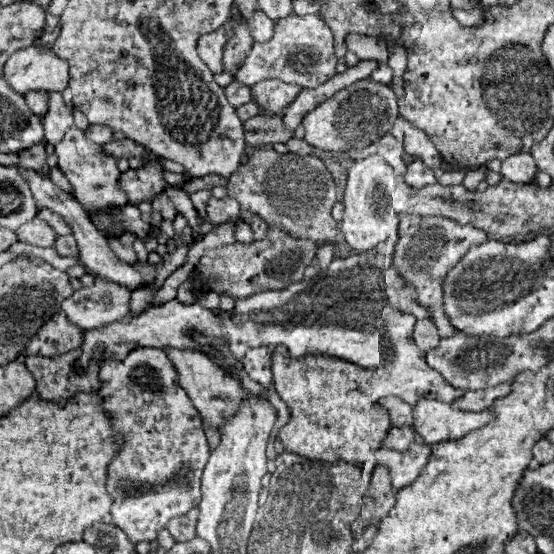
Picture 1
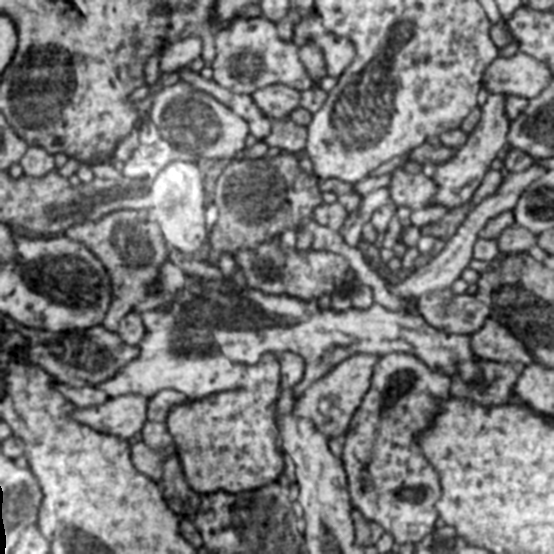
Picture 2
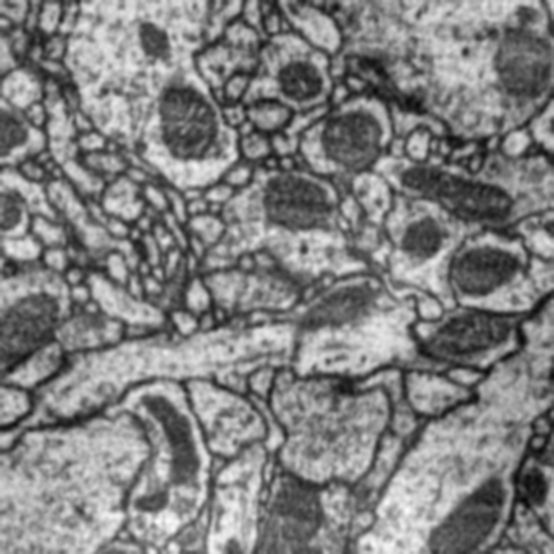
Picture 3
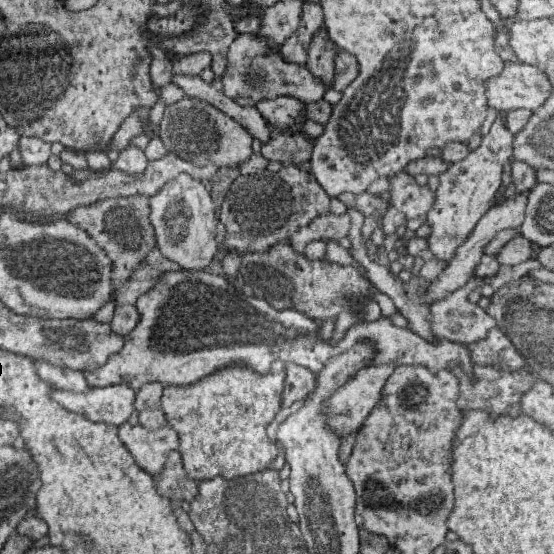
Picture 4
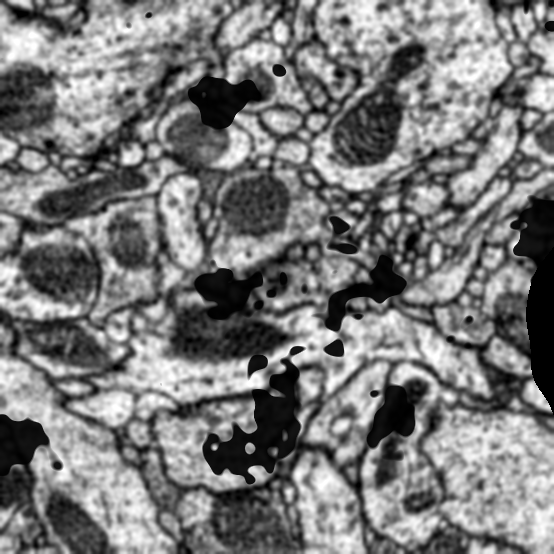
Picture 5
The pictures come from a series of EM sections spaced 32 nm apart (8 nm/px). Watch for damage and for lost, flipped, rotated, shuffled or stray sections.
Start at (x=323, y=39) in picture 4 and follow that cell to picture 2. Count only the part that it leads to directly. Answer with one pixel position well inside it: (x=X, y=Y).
(x=310, y=56)

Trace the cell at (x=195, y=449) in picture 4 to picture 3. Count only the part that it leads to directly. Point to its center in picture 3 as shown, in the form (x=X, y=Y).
(x=323, y=436)

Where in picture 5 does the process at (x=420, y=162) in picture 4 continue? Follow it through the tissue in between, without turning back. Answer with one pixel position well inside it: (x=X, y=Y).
(x=439, y=165)

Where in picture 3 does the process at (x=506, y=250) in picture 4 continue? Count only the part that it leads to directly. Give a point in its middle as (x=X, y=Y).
(x=27, y=249)

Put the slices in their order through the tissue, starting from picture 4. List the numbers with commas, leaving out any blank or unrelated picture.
4, 1, 2, 5, 3

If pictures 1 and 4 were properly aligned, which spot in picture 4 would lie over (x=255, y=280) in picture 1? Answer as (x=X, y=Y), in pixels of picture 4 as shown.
(x=301, y=298)

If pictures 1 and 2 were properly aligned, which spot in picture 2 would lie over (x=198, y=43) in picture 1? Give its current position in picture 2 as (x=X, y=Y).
(x=351, y=49)

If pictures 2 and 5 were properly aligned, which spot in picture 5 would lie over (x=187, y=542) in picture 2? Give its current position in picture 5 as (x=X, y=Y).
(x=168, y=534)

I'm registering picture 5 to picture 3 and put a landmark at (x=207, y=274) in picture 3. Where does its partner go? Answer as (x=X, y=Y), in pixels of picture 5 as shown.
(x=350, y=259)

